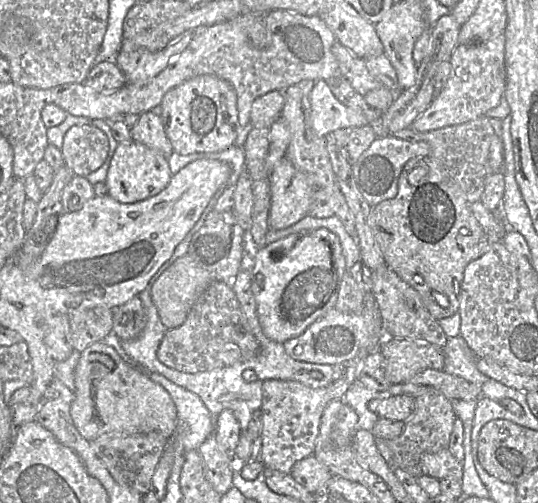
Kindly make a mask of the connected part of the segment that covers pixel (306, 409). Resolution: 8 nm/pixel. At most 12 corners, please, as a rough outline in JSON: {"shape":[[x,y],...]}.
{"shape":[[365,358],[327,387],[288,380],[262,387],[261,457],[290,473],[312,456],[329,402],[358,383]]}

